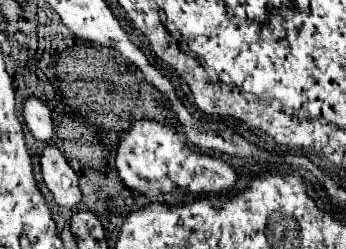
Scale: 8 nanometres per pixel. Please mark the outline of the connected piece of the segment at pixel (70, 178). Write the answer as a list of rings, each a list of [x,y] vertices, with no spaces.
[[[48,145],[42,153],[40,163],[42,163],[44,183],[50,189],[54,201],[60,207],[78,211],[82,205],[82,191],[78,187],[78,175],[64,159],[64,155],[56,147]]]

